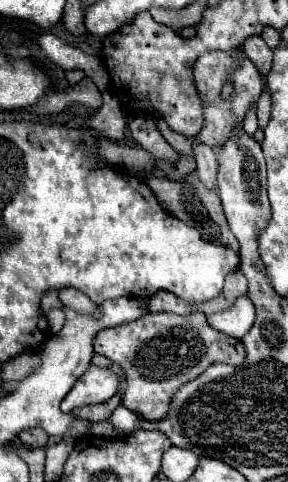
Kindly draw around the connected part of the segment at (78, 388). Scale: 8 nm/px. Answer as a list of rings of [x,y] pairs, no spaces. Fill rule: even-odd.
[[[89,365],[89,369],[75,381],[71,391],[65,395],[61,409],[63,413],[71,413],[83,405],[97,405],[113,397],[119,389],[119,375],[111,369]]]

